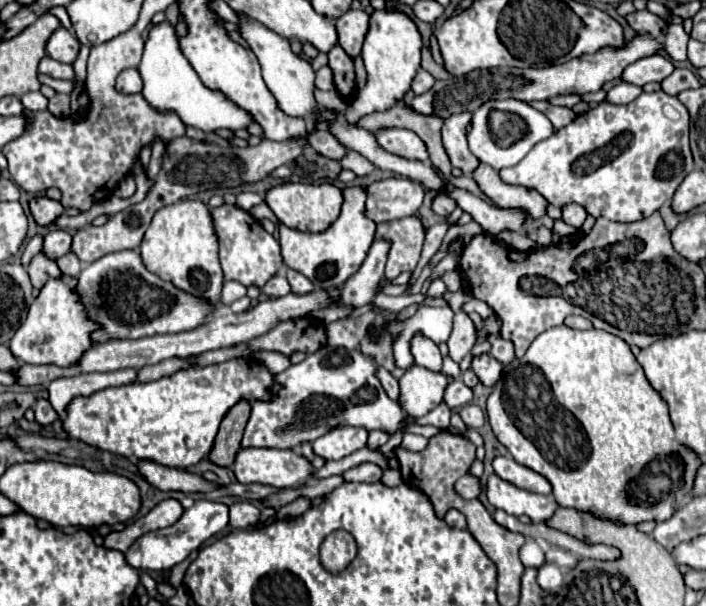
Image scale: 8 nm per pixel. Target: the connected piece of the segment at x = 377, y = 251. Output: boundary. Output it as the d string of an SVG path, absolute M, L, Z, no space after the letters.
M389 239L373 241L367 261L363 261L359 273L355 273L355 277L351 277L351 281L345 281L341 287L343 301L347 301L347 305L363 307L375 297L375 289L383 281L383 271L385 271L389 249L391 249Z

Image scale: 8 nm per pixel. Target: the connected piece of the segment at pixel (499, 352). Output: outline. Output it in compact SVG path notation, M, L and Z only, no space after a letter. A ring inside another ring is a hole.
M497 337L493 343L491 343L491 351L489 351L497 361L501 361L503 365L509 365L515 355L513 355L513 345L511 341L503 341L501 337Z

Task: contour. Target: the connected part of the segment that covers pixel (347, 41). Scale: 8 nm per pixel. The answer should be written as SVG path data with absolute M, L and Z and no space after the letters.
M349 9L335 21L335 29L339 29L339 45L345 49L349 57L361 55L361 45L367 33L369 15L363 9Z

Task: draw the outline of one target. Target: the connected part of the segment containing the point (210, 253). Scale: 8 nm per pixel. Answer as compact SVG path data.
M183 199L173 205L159 209L141 241L141 257L147 269L175 287L195 293L197 297L207 297L207 301L219 303L223 271L217 259L217 233L213 225L211 211L201 201Z

